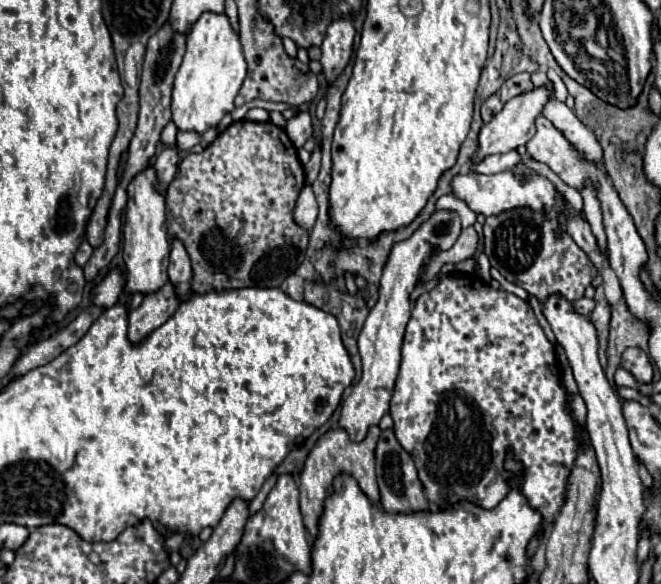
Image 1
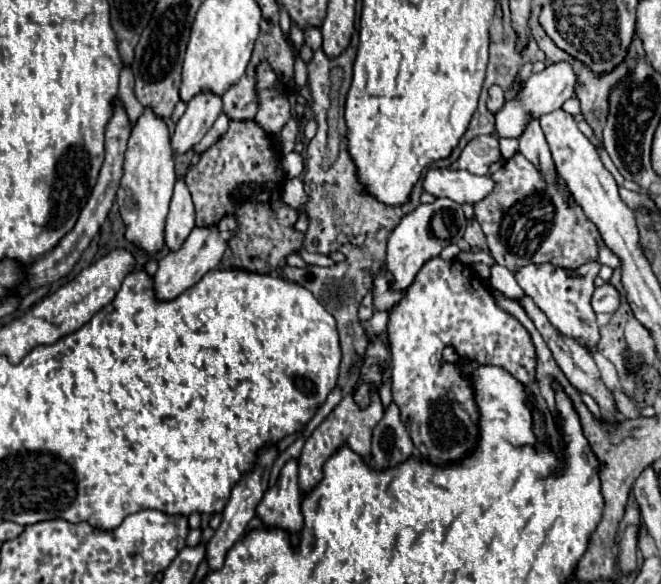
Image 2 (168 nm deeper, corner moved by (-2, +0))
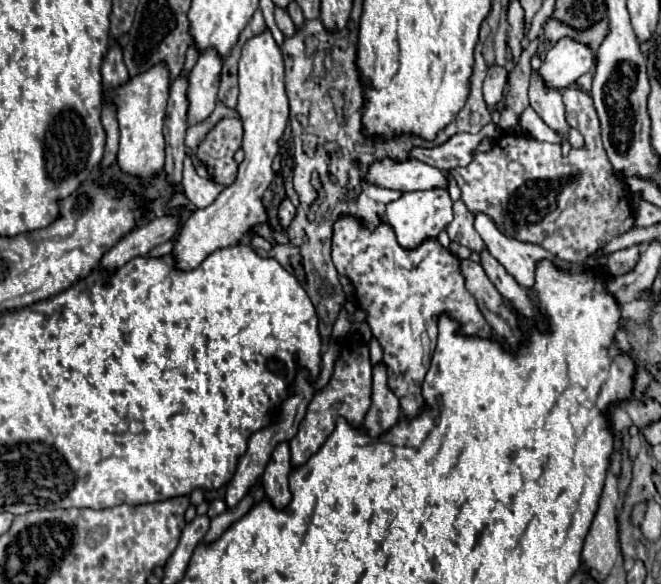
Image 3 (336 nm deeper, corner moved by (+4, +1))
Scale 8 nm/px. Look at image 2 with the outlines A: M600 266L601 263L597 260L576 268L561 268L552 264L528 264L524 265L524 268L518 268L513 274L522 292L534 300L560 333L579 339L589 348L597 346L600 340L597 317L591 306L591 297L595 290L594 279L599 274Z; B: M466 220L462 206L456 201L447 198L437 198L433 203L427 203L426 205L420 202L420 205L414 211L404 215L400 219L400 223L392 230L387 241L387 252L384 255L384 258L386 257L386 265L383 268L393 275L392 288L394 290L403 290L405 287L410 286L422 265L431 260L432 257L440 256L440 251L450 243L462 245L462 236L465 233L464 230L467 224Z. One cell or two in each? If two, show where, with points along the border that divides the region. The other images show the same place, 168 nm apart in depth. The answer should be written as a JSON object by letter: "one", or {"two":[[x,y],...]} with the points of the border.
{"A":"one","B":"one"}

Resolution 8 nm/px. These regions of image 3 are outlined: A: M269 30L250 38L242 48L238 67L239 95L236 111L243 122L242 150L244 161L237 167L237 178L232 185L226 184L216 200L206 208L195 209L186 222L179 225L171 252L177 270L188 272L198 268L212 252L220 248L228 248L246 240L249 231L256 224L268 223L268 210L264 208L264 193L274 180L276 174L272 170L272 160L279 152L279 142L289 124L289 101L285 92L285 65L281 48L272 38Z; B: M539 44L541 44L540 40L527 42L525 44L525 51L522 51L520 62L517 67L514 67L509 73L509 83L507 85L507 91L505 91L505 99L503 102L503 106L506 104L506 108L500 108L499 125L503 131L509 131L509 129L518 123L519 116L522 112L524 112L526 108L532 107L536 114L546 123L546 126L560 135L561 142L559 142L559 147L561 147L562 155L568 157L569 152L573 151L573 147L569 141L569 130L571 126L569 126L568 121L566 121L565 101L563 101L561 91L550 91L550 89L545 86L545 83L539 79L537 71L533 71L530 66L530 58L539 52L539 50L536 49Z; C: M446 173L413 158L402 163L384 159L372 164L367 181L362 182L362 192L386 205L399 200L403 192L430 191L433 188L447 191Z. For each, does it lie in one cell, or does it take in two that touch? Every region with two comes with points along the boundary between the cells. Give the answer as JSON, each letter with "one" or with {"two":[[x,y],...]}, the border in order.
{"A":"one","B":{"two":[[533,71],[528,87],[529,106]]},"C":{"two":[[366,181],[384,188],[399,189],[402,192]]}}

